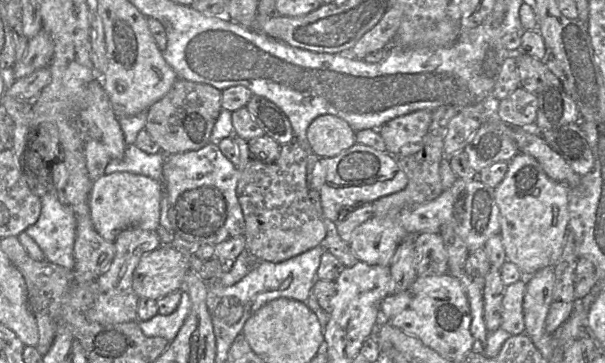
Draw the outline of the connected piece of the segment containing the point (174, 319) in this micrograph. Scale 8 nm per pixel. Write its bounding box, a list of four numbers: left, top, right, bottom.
[139,291,191,342]

